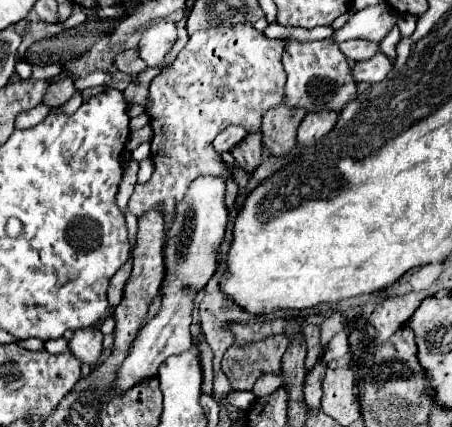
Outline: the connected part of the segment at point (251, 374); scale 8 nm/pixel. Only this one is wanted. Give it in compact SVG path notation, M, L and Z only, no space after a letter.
M285 334L249 344L247 348L231 346L225 352L221 366L233 390L251 390L259 374L279 372L279 362L287 346L289 346L289 336Z

